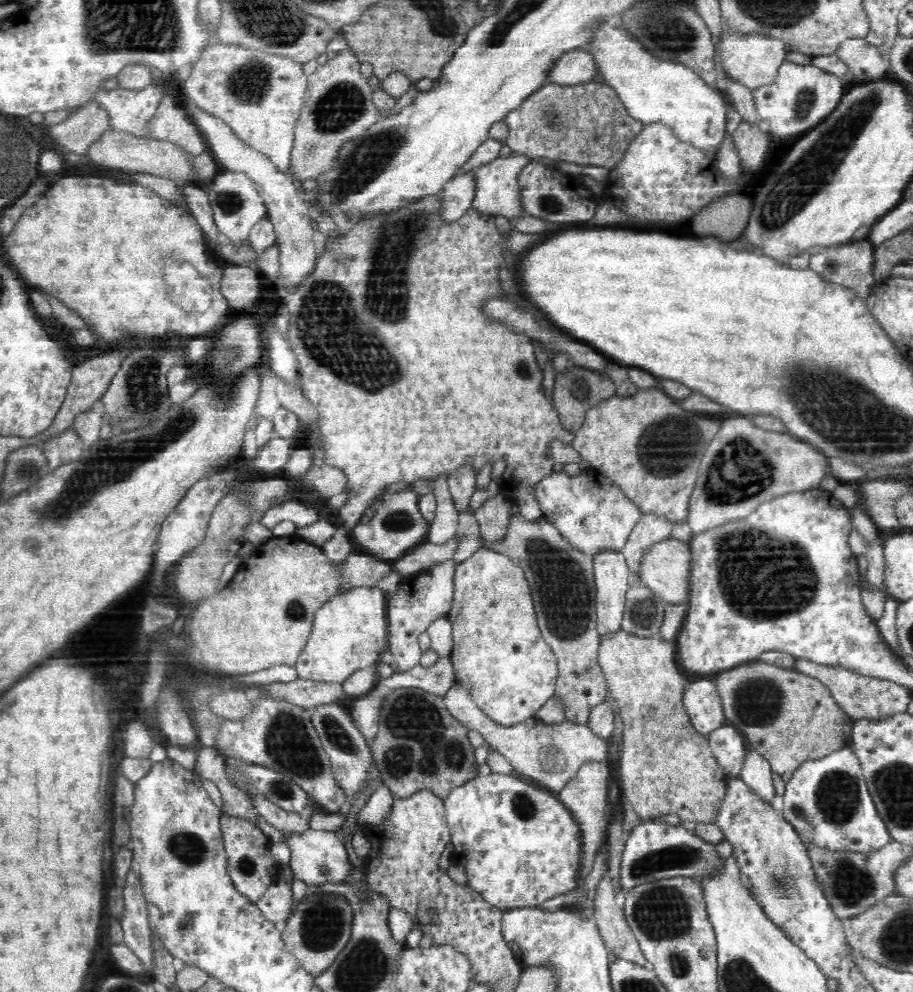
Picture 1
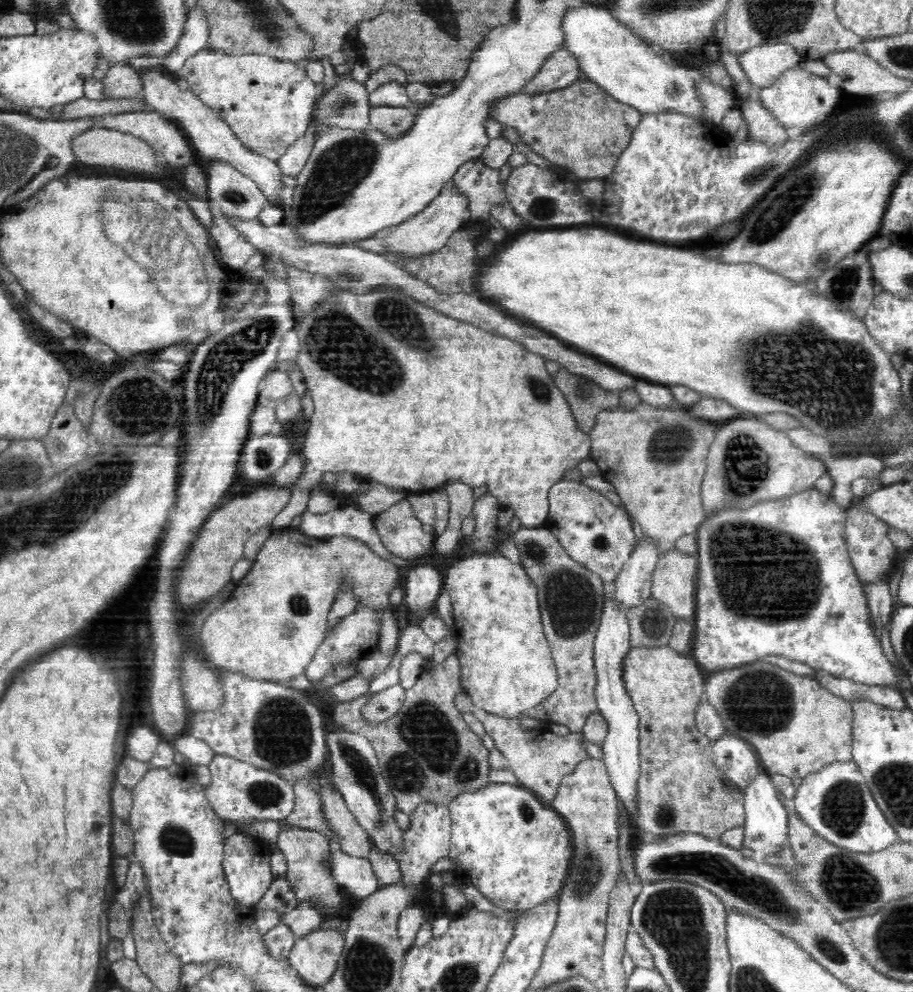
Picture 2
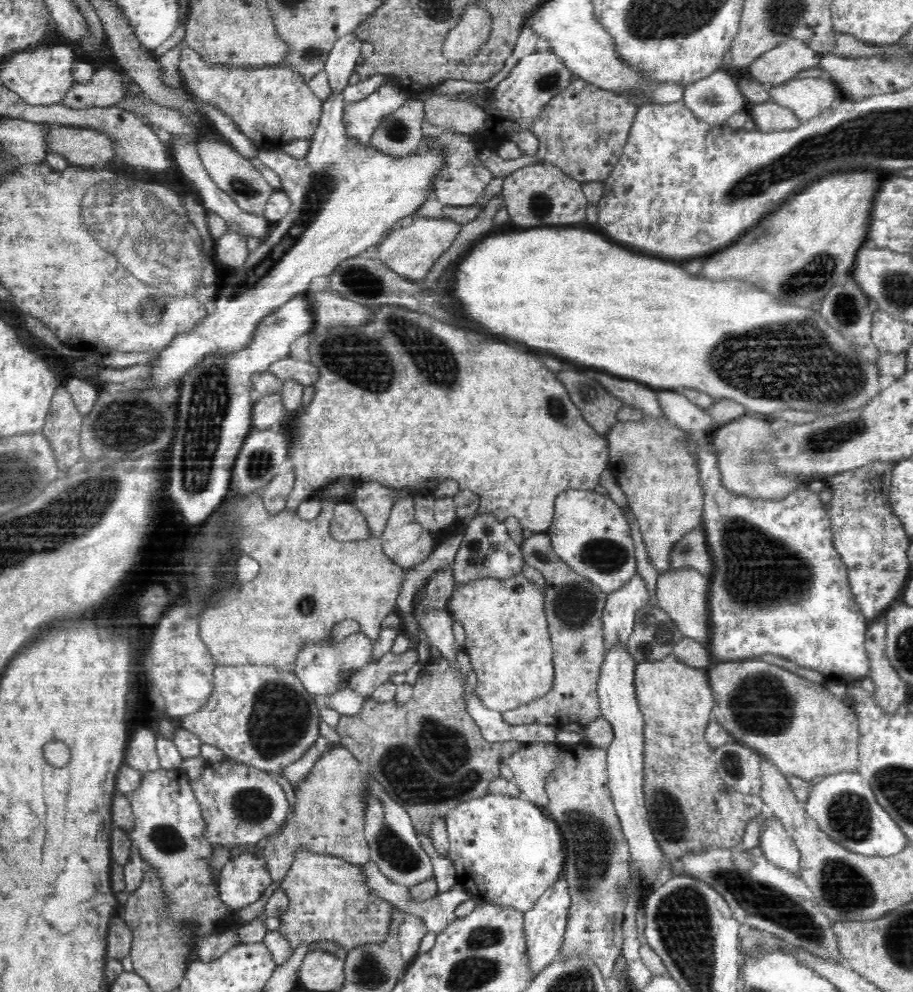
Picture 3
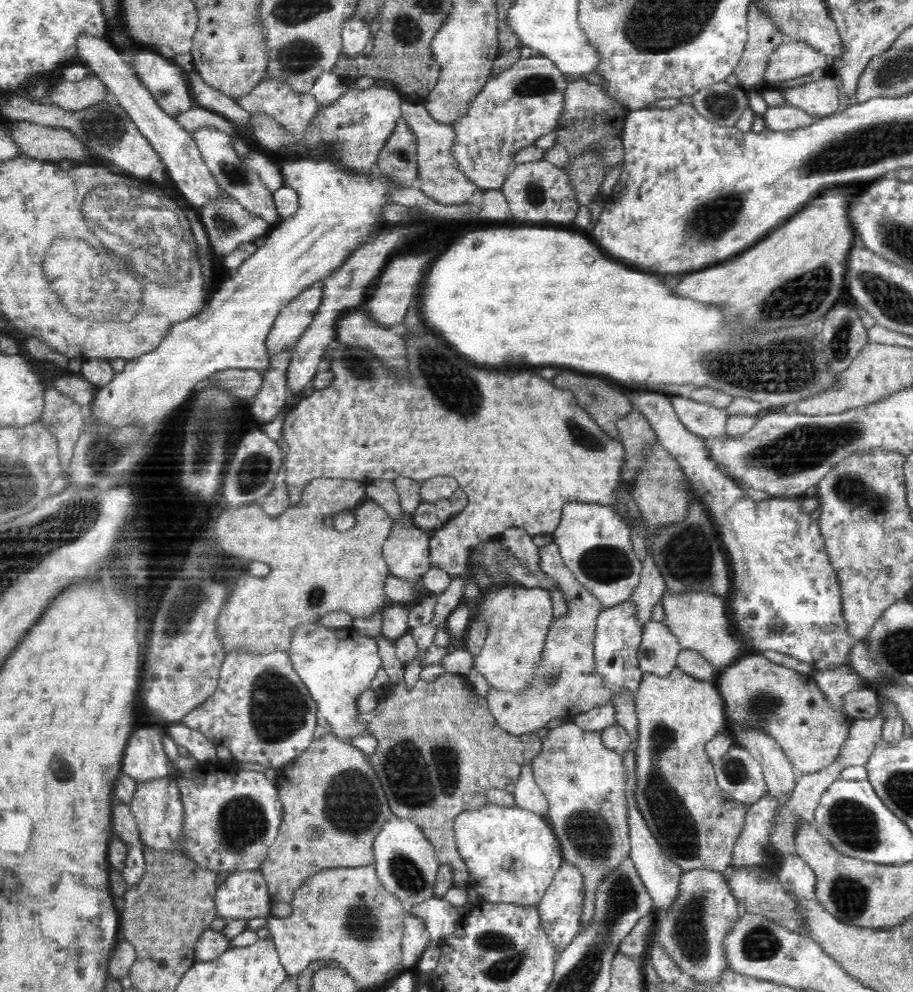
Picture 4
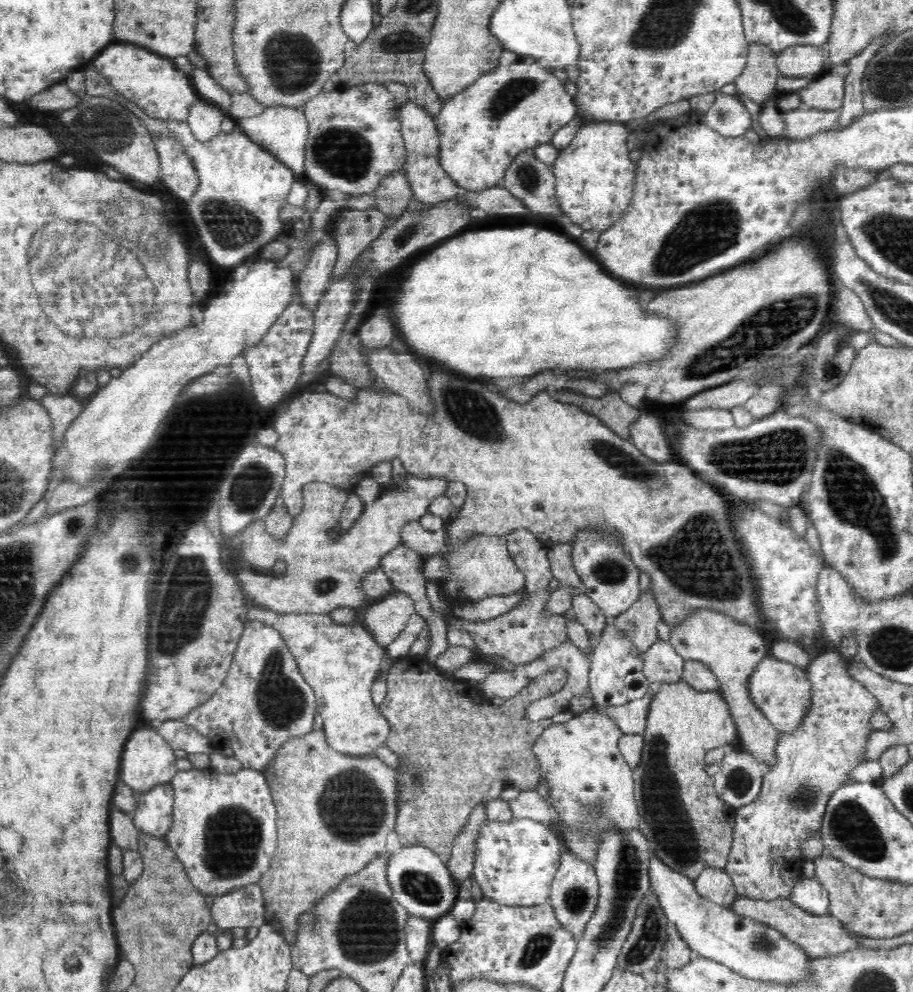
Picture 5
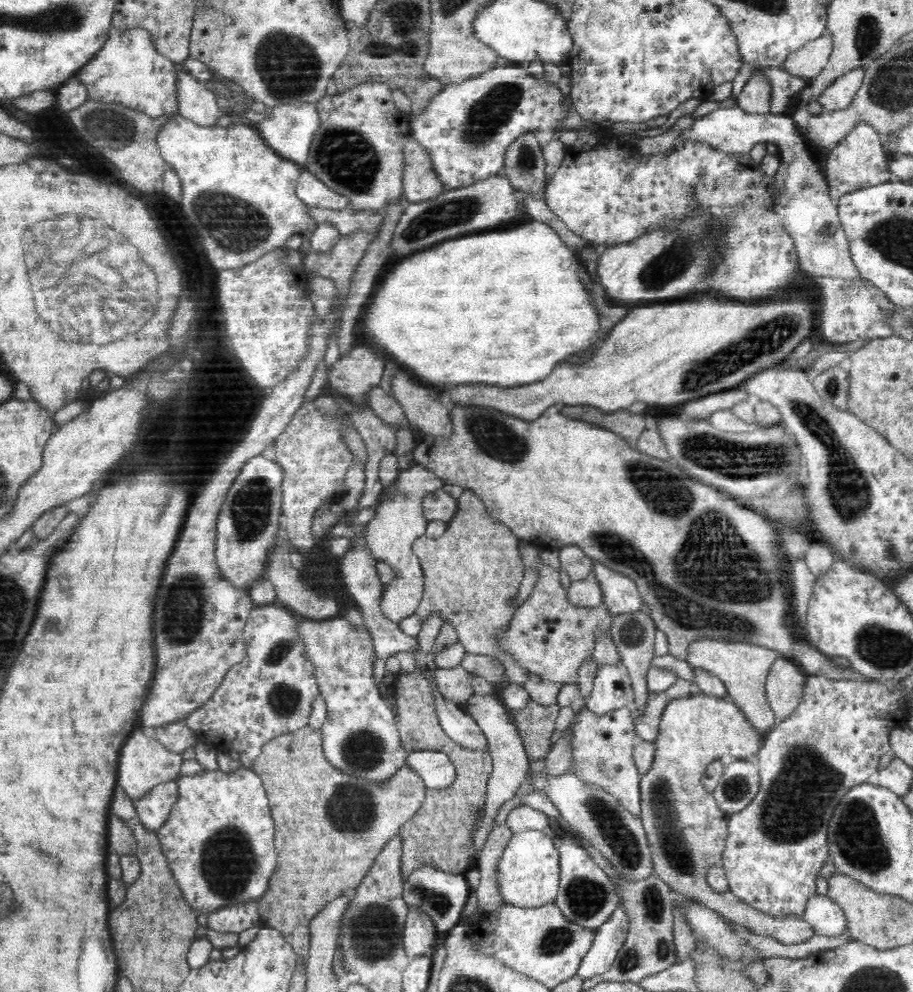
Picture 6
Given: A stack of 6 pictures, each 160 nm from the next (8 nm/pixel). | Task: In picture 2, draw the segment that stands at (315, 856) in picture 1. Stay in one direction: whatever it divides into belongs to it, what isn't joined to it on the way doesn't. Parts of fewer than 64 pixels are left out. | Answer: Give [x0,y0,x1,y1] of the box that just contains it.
[331,846,385,898]

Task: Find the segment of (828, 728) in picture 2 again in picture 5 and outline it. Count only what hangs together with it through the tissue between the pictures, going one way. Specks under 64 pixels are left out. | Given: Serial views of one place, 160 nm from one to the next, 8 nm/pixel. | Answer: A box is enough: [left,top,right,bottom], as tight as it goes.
[750,656,812,733]

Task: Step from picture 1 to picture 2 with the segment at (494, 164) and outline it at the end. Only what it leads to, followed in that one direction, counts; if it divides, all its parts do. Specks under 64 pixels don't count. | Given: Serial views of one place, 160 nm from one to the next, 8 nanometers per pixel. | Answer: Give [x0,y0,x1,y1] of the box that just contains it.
[449,158,505,222]

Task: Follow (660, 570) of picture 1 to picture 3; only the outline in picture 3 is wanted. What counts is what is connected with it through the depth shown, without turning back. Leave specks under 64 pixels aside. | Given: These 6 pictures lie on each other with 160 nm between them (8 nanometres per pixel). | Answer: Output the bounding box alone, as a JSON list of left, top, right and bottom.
[654,568,711,645]

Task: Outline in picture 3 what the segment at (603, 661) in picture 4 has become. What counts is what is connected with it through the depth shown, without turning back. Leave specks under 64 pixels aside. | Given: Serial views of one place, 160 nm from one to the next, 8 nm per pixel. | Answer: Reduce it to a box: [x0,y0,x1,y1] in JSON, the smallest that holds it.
[602,574,650,649]

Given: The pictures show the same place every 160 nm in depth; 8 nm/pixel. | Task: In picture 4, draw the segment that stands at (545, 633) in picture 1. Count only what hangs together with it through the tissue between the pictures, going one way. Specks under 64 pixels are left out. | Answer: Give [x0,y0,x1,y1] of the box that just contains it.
[485,543,630,928]

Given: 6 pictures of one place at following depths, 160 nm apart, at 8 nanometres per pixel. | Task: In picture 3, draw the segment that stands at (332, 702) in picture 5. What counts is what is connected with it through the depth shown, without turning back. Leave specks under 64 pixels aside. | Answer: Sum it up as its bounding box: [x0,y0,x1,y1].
[294,632,377,696]

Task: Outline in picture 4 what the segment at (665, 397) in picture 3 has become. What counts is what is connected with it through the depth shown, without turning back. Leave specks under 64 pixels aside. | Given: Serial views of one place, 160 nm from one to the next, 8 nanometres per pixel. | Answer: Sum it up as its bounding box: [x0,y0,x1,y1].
[671,394,728,440]

